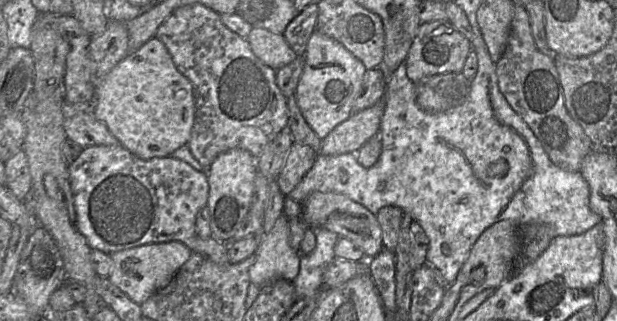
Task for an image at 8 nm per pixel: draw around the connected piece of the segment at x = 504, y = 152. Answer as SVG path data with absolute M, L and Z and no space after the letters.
M481 31L473 32L471 46L478 59L478 70L471 79L470 92L466 99L459 105L438 114L428 114L421 110L416 103L416 87L408 78L405 61L395 71L387 76L386 90L384 94L385 109L381 120L379 135L382 141L382 152L377 162L365 168L356 159L356 154L346 153L336 156L318 154L312 168L304 175L300 183L290 192L288 197L302 204L303 201L313 192L333 192L342 194L351 200L367 208L372 214L377 215L378 211L385 206L397 206L403 213L409 214L413 221L417 222L429 238L429 248L426 255L426 263L431 267L438 268L448 284L455 282L463 264L468 259L472 246L480 235L491 225L502 220L512 220L521 225L547 224L551 226L557 236L580 235L601 222L601 217L590 208L590 188L587 181L580 172L566 171L556 166L549 158L540 141L534 135L529 126L516 113L502 94L498 85L496 74L496 63L491 60L487 46L482 37Z

